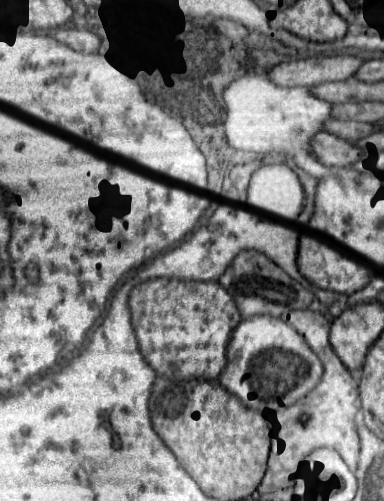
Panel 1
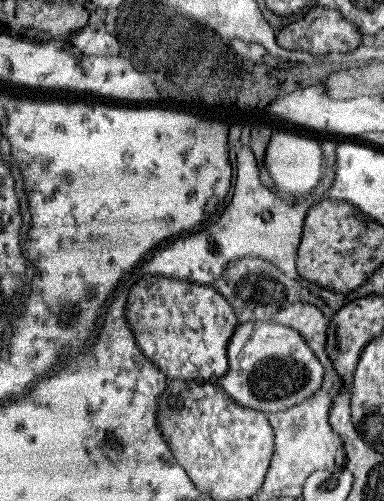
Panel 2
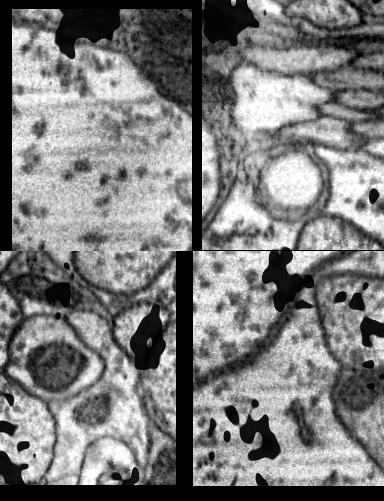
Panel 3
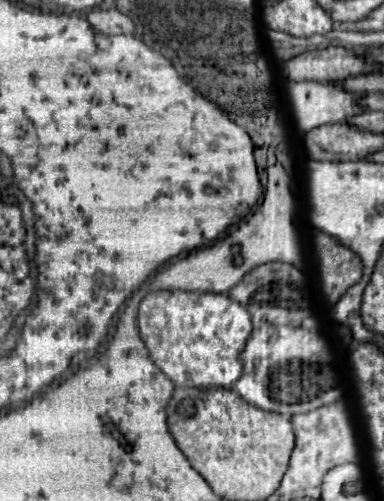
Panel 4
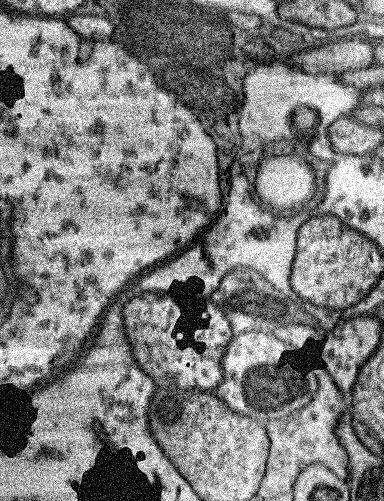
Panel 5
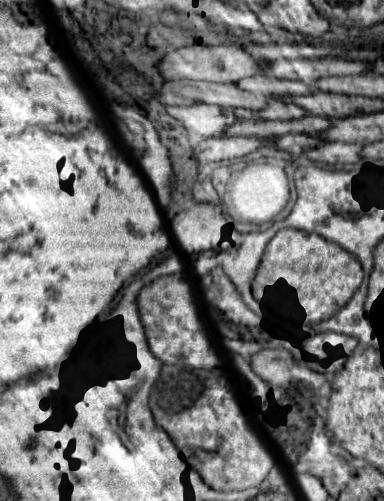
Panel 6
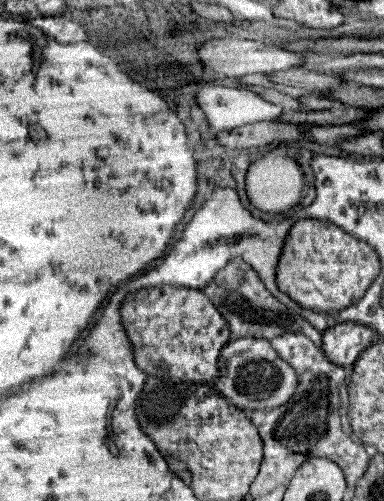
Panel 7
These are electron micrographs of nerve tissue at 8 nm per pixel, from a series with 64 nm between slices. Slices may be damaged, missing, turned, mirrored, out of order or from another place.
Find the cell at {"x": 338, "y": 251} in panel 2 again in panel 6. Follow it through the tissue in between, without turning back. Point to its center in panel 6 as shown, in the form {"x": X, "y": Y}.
{"x": 306, "y": 279}

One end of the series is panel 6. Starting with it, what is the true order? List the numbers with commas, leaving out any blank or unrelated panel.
6, 7, 3, 1, 5, 4, 2

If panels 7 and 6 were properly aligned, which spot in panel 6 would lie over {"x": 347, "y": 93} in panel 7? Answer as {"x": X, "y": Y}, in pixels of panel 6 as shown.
{"x": 333, "y": 101}

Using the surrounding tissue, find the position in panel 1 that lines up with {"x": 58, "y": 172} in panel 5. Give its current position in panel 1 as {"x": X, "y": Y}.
{"x": 67, "y": 156}

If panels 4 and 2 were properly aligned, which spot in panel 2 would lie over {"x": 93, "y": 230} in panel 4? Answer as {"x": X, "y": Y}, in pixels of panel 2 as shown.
{"x": 81, "y": 214}

